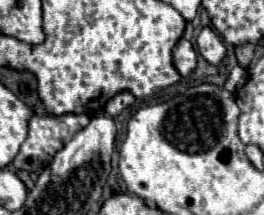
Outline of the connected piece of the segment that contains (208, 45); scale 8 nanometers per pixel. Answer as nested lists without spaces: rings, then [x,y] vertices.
[[[204,27],[202,33],[198,35],[198,51],[212,65],[218,65],[226,55],[226,47],[222,39],[210,27]]]

